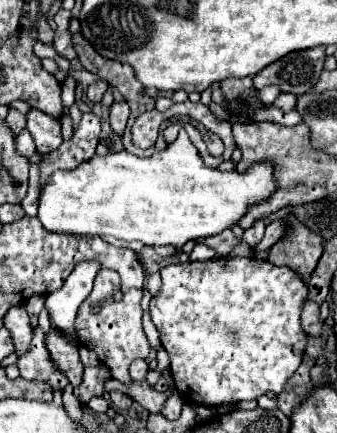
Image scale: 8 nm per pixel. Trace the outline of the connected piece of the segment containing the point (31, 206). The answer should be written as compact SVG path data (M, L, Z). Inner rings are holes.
M38 164L30 166L30 188L26 198L22 200L22 208L28 216L38 214Z

